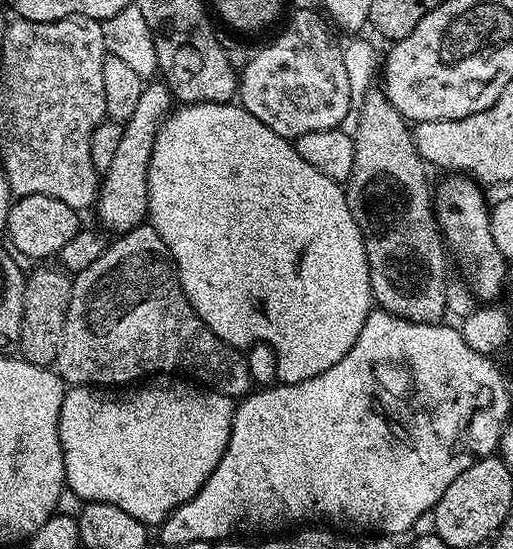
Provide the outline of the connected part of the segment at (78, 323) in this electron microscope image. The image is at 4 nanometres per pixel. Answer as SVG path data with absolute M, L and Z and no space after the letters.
M145 223L129 233L119 234L104 254L86 271L75 274L62 331L62 347L56 356L55 372L69 386L128 387L149 375L183 375L201 386L233 399L243 399L253 392L252 369L235 345L227 345L194 311L186 299L176 275L176 267L168 256L166 243Z

